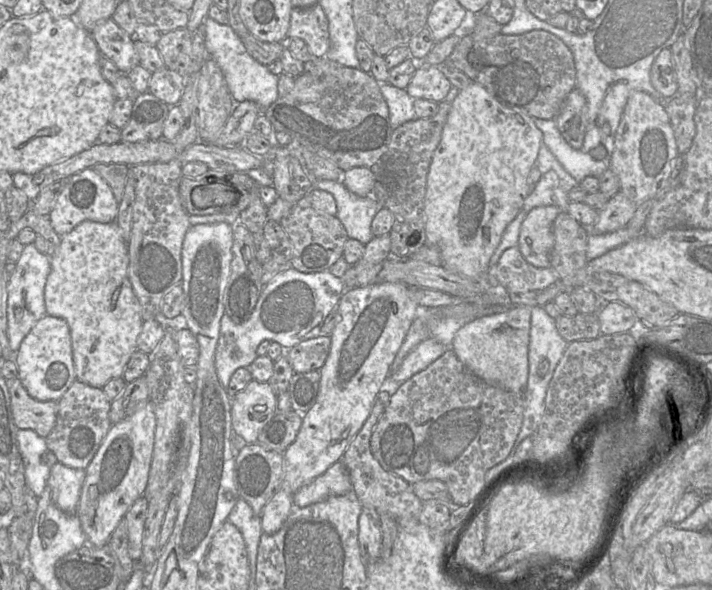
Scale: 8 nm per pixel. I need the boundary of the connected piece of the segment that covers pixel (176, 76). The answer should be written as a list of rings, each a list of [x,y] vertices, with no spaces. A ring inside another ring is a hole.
[[[167,67],[151,74],[148,91],[169,106],[179,105],[184,76]]]

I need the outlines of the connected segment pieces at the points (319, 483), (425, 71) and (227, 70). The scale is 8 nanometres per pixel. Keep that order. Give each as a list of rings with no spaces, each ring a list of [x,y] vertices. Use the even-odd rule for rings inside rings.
[[[338,461],[331,465],[322,475],[302,486],[293,497],[294,508],[302,508],[329,496],[343,495],[352,491],[352,482],[344,466]]]
[[[424,66],[417,68],[405,90],[414,99],[421,98],[440,103],[451,88],[452,84],[440,66]]]
[[[207,16],[204,25],[207,56],[214,59],[221,68],[235,103],[251,100],[257,103],[262,111],[268,108],[279,97],[279,76],[248,53],[241,38],[229,24],[220,24]]]

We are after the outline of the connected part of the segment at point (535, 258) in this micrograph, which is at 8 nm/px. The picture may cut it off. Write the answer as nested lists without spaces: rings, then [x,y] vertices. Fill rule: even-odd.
[[[538,206],[529,211],[521,224],[518,247],[524,259],[535,267],[550,267],[553,223],[559,213],[557,206]]]

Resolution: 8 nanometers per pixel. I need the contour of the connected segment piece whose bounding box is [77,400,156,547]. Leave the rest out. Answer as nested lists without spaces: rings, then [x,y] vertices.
[[[149,400],[141,409],[124,421],[111,425],[95,456],[85,468],[86,477],[77,505],[77,514],[89,544],[96,547],[107,544],[120,520],[125,517],[135,500],[144,494],[152,462],[155,429],[154,406]]]

